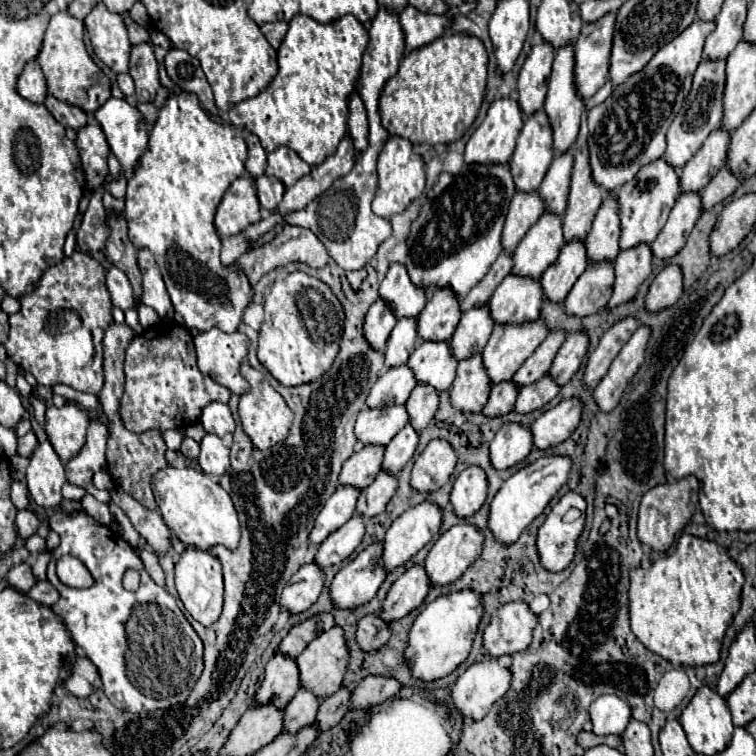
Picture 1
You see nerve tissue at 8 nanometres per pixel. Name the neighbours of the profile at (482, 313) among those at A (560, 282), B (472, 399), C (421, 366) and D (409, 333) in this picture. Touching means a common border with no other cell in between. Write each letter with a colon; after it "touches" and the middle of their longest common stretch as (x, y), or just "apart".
A: apart
B: touches (469, 357)
C: touches (451, 352)
D: apart

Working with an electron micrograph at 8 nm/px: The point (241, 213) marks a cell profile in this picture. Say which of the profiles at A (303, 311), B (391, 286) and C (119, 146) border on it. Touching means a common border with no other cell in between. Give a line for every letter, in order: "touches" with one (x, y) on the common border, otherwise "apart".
A: apart
B: apart
C: apart

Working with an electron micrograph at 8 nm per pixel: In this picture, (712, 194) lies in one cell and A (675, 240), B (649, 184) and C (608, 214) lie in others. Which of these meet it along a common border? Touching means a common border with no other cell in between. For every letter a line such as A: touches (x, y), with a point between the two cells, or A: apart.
A: touches (700, 203)
B: apart
C: apart

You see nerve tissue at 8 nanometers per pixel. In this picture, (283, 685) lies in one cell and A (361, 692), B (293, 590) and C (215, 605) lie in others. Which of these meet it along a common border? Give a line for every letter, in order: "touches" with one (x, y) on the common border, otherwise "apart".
A: apart
B: apart
C: apart

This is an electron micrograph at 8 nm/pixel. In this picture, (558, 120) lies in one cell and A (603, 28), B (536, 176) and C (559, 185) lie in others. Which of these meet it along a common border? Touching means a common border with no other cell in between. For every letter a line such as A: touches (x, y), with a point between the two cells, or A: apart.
A: touches (573, 74)
B: touches (551, 130)
C: touches (563, 152)

